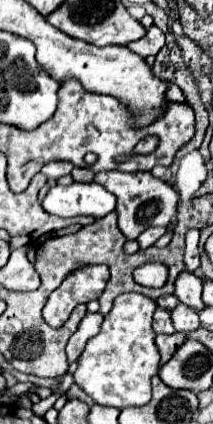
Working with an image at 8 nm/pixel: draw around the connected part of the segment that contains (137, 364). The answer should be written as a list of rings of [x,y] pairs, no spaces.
[[[120,294],[114,300],[112,310],[106,314],[100,332],[86,342],[86,348],[78,358],[74,382],[82,386],[96,404],[130,408],[144,406],[150,400],[150,380],[160,368],[160,352],[154,344],[156,334],[152,330],[152,316],[156,308],[156,300],[144,294]]]

